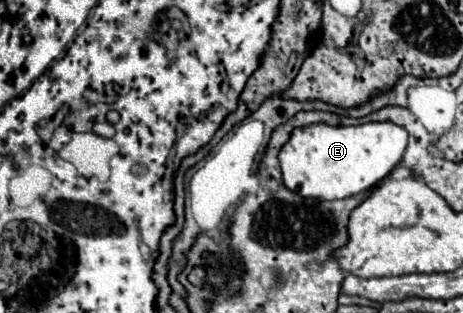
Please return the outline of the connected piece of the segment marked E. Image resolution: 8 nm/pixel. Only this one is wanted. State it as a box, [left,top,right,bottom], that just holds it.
[278,123,408,199]

